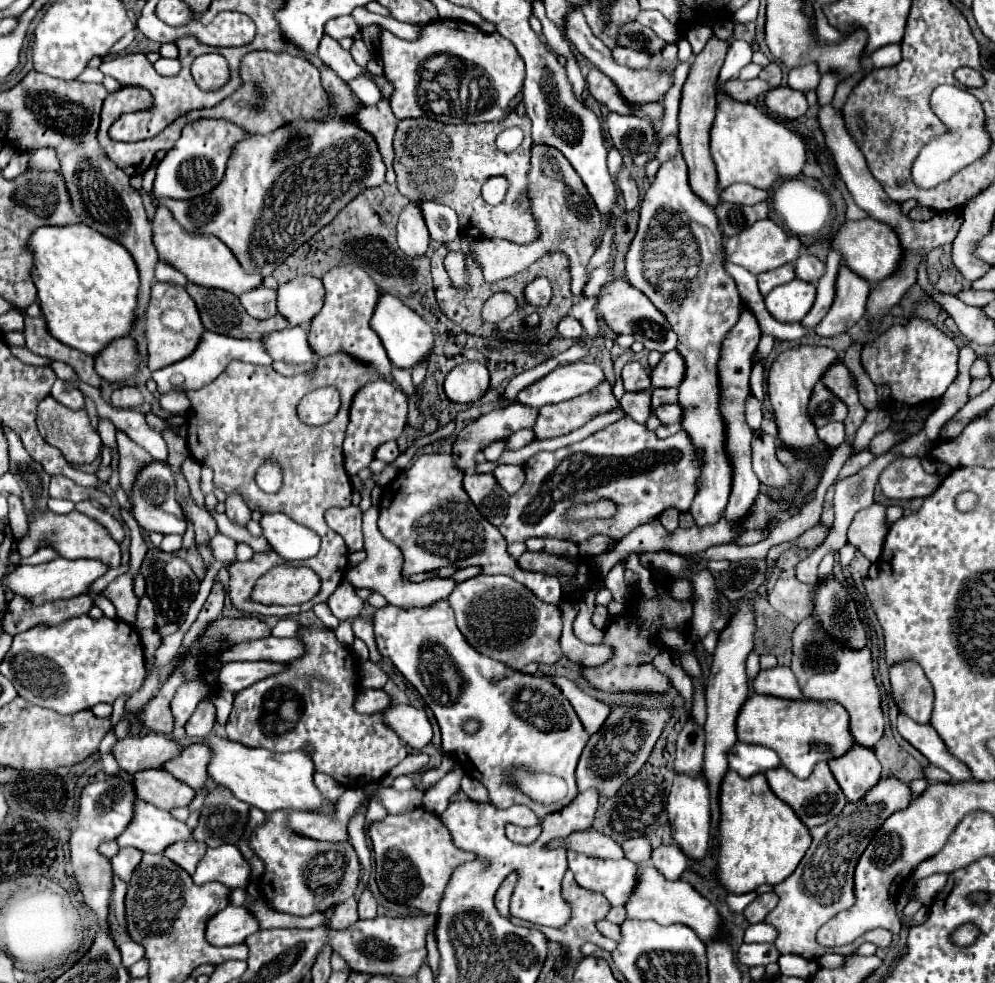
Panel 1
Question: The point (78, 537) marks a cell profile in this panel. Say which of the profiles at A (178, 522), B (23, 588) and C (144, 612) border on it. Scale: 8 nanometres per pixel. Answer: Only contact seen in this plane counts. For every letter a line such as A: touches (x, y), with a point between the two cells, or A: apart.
A: apart
B: touches (86, 558)
C: apart

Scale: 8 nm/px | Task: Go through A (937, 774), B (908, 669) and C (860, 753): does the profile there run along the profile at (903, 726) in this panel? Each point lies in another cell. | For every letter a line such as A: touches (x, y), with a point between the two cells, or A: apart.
A: touches (944, 770)
B: touches (912, 719)
C: apart

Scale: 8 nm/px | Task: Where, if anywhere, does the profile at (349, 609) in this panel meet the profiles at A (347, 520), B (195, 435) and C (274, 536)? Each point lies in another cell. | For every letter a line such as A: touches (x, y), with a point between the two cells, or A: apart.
A: apart
B: touches (334, 590)
C: apart

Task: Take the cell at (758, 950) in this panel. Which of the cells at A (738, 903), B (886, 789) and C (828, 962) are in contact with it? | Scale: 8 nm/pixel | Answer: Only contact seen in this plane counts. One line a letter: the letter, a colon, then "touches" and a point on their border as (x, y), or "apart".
A: apart
B: touches (776, 948)
C: apart

